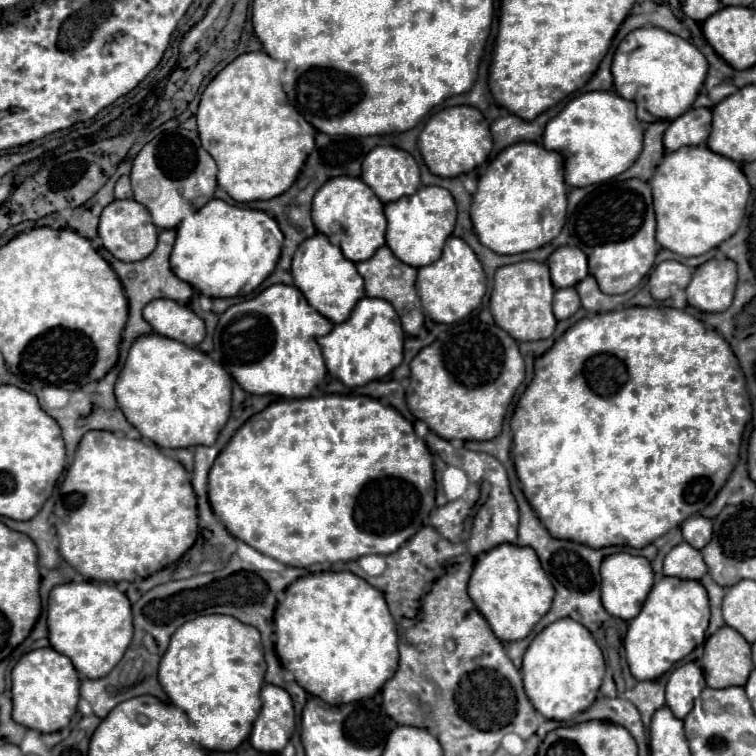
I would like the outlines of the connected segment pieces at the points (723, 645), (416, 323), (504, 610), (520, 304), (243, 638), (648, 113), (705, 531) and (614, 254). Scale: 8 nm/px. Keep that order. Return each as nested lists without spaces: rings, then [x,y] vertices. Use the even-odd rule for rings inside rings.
[[[722,627],[706,641],[700,667],[704,669],[708,687],[742,687],[754,669],[750,659],[750,643],[736,629]]]
[[[386,245],[380,247],[380,249],[374,253],[374,257],[356,263],[356,269],[358,269],[358,273],[360,273],[362,279],[364,279],[366,295],[368,295],[368,297],[380,297],[380,299],[390,301],[390,303],[394,305],[394,309],[396,309],[400,321],[402,321],[404,331],[406,331],[408,335],[418,335],[420,327],[424,325],[424,313],[422,313],[420,301],[418,301],[416,289],[414,289],[416,273],[418,273],[418,271],[416,271],[414,267],[410,267],[410,265],[398,261]],[[396,267],[400,267],[400,271],[402,271],[400,277],[394,277],[394,275],[392,275],[392,269],[396,269]]]
[[[504,543],[482,553],[476,559],[468,583],[468,593],[500,641],[520,641],[548,613],[554,597],[554,587],[542,569],[534,549]]]
[[[522,261],[514,265],[504,265],[494,275],[494,287],[490,295],[490,311],[500,329],[506,329],[516,341],[540,341],[554,333],[556,317],[552,313],[554,285],[545,263]]]
[[[202,615],[186,621],[170,639],[166,653],[160,659],[158,683],[168,695],[170,703],[182,709],[190,725],[196,729],[194,741],[206,751],[234,751],[244,739],[248,739],[254,719],[260,713],[260,689],[264,685],[266,661],[262,653],[260,633],[252,625],[246,625],[230,615]]]
[[[640,27],[628,33],[612,59],[614,89],[636,103],[638,119],[644,123],[672,121],[686,113],[698,97],[706,73],[708,61],[694,45],[658,27]]]
[[[694,515],[694,517],[688,517],[682,525],[682,537],[686,543],[694,545],[694,549],[702,549],[710,537],[712,537],[712,521],[706,519],[706,517],[700,517],[700,515]]]
[[[628,179],[628,181],[606,181],[600,185],[590,185],[584,189],[572,189],[570,191],[570,205],[574,201],[574,207],[568,209],[568,229],[572,233],[570,243],[580,247],[586,257],[588,257],[588,273],[596,277],[598,287],[602,293],[616,295],[616,293],[626,293],[634,289],[642,277],[652,269],[656,253],[658,253],[658,243],[654,239],[656,233],[656,219],[654,219],[654,209],[652,209],[652,193],[650,185],[642,179]]]

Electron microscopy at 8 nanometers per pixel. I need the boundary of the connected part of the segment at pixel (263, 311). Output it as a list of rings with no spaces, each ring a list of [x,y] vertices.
[[[272,285],[258,293],[254,299],[246,299],[238,305],[228,307],[218,321],[218,331],[222,337],[224,359],[222,365],[232,373],[238,385],[254,395],[276,395],[282,399],[302,399],[326,377],[326,365],[318,337],[330,333],[334,325],[314,311],[302,293],[294,285]]]

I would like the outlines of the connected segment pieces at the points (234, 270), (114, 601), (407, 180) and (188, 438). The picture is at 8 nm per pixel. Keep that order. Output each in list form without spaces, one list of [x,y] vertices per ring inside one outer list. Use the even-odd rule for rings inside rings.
[[[212,199],[202,209],[194,211],[176,229],[176,243],[170,255],[170,267],[174,269],[174,275],[188,285],[192,285],[196,291],[200,291],[206,297],[236,297],[236,295],[250,295],[276,267],[280,257],[284,235],[278,227],[278,223],[264,211],[256,209],[244,209],[236,205],[228,205],[226,201]]]
[[[70,581],[70,583],[64,583],[64,585],[56,585],[50,591],[50,597],[48,597],[48,619],[46,621],[48,621],[50,647],[56,649],[58,653],[70,657],[70,661],[76,667],[76,671],[82,673],[88,679],[102,679],[102,677],[106,677],[114,669],[114,665],[122,659],[126,647],[132,641],[130,601],[112,583],[96,583],[96,581],[74,583],[74,581]]]
[[[374,147],[362,163],[362,181],[378,193],[382,203],[410,197],[420,187],[420,171],[414,157],[396,147]]]
[[[158,333],[142,335],[130,347],[126,365],[118,377],[114,387],[118,407],[122,409],[124,417],[130,425],[134,425],[142,439],[152,441],[164,449],[178,449],[178,447],[194,447],[194,445],[214,445],[218,433],[226,425],[230,417],[230,401],[232,401],[232,377],[226,369],[214,363],[206,353],[182,345],[170,337],[162,337]]]

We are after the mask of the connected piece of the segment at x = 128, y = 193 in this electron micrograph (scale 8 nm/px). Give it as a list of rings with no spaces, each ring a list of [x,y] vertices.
[[[124,175],[118,179],[116,187],[114,187],[114,197],[116,199],[130,199],[132,197],[132,189],[130,189],[130,179]]]

